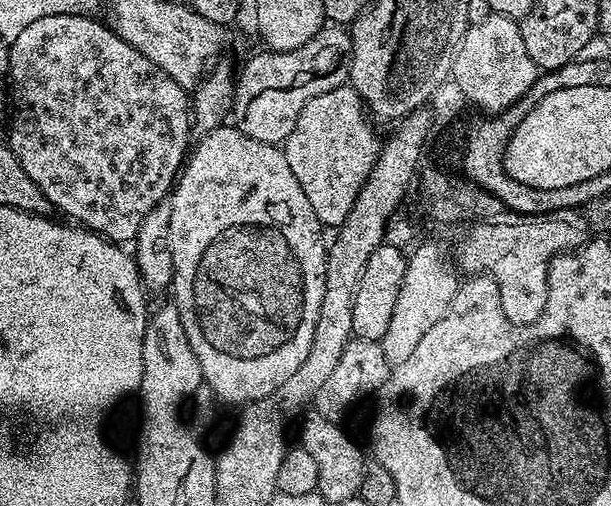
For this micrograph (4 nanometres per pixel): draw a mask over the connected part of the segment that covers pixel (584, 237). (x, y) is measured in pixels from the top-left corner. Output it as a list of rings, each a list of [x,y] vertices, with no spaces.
[[[543,215],[521,219],[515,224],[475,224],[467,231],[466,239],[458,245],[457,268],[466,275],[491,277],[500,291],[508,323],[517,325],[531,325],[544,315],[548,303],[548,270],[554,258],[581,249],[588,240],[587,222],[578,215]]]

